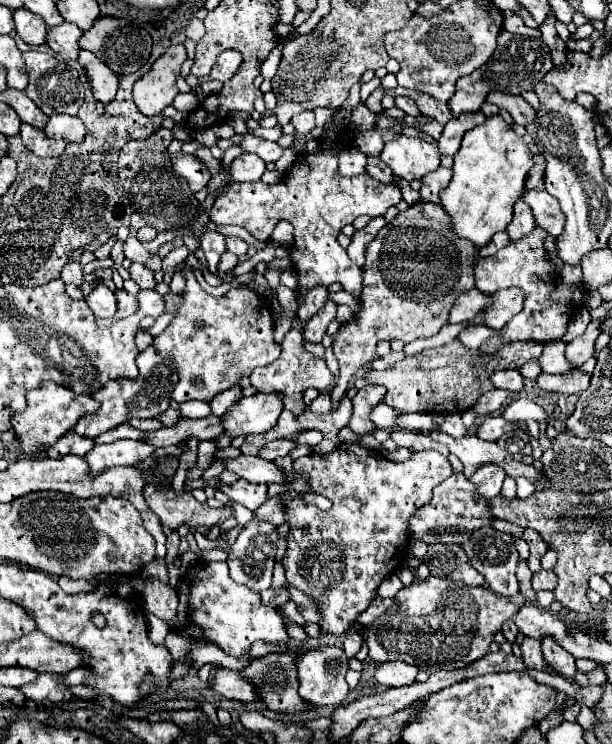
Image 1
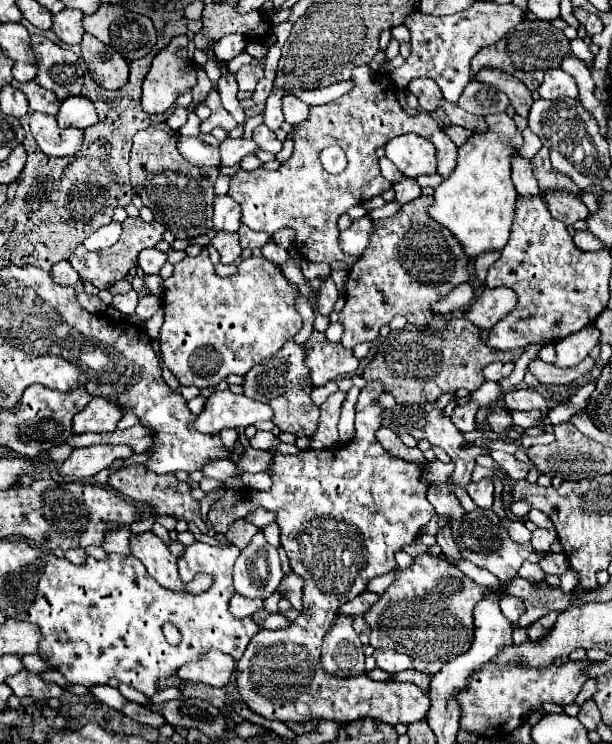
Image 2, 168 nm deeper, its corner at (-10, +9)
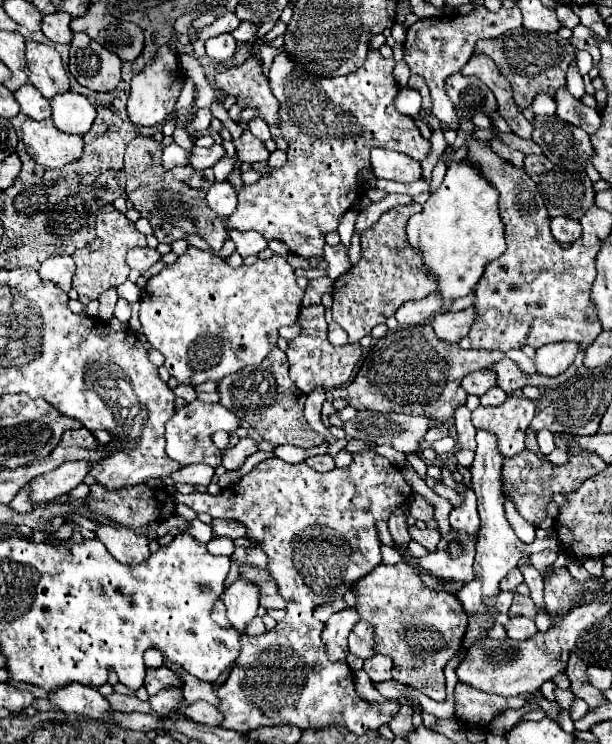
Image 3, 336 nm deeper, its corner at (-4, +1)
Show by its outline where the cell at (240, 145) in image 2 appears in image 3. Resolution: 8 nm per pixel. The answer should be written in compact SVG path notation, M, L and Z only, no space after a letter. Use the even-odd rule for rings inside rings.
M214 144L210 148L200 148L194 146L190 152L190 160L188 164L196 170L204 170L204 168L212 168L218 160L224 158L224 148L220 144Z

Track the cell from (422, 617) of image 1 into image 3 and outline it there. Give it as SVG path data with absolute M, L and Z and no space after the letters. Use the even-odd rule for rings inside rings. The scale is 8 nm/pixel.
M406 562L394 566L380 564L364 580L358 580L350 592L356 596L360 618L376 628L376 654L386 654L394 660L392 678L424 692L436 702L444 702L444 668L458 652L466 632L466 612L456 596L426 588Z

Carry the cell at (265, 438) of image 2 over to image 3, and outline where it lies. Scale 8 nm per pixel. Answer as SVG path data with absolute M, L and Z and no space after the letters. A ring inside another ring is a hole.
M242 438L234 448L222 452L222 466L224 466L226 470L238 470L238 468L244 464L244 460L246 460L250 454L254 454L256 450L258 450L258 446L256 446L254 440Z

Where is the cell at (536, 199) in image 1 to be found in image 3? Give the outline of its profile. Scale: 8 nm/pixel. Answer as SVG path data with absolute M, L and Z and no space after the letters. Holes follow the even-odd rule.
M552 218L550 222L550 228L552 228L552 236L558 240L558 242L566 242L566 244L572 244L576 242L580 236L582 236L582 226L578 220L572 220L572 218Z

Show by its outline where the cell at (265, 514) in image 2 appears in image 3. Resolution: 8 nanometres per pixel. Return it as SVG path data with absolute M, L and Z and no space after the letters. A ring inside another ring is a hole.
M212 520L212 530L216 536L226 536L226 538L240 538L246 534L246 528L240 522L228 522L228 520Z

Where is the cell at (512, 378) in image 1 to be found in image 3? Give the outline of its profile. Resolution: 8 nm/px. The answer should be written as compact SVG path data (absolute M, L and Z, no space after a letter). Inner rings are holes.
M480 370L480 372L470 372L468 376L464 376L462 380L462 388L466 394L474 394L474 396L482 396L486 390L490 390L492 386L496 386L496 376L488 370Z

